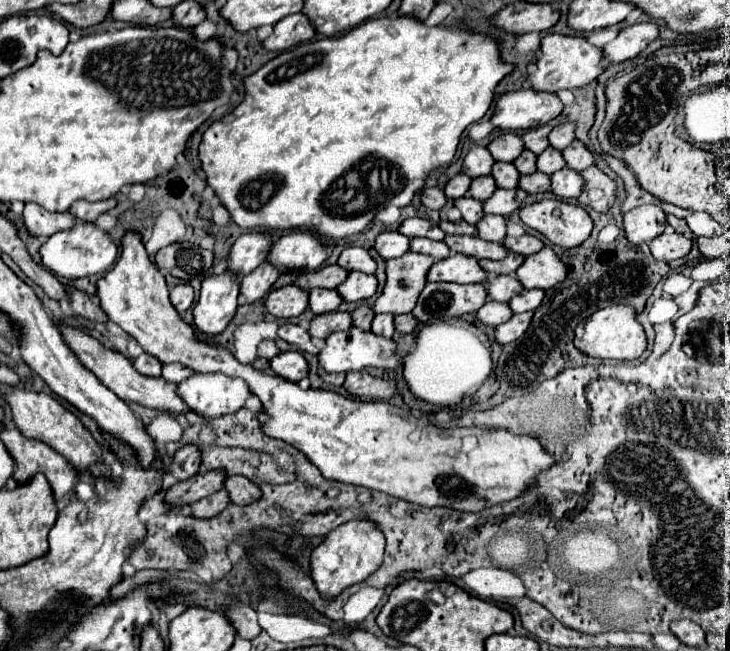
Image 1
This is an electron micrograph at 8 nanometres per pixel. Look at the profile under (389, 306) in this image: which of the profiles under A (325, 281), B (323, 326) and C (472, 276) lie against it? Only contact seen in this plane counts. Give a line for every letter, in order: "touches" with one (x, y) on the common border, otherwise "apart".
A: apart
B: apart
C: touches (428, 271)

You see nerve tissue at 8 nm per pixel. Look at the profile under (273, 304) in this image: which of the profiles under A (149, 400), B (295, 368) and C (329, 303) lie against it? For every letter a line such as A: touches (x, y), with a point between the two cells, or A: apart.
A: apart
B: apart
C: touches (307, 298)

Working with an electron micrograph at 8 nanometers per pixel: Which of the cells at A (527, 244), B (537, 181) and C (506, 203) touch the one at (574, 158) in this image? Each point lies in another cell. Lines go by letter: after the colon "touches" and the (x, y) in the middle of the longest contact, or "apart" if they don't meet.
A: apart
B: apart
C: apart

